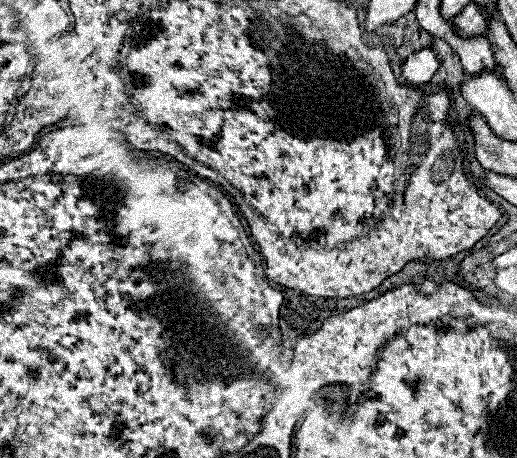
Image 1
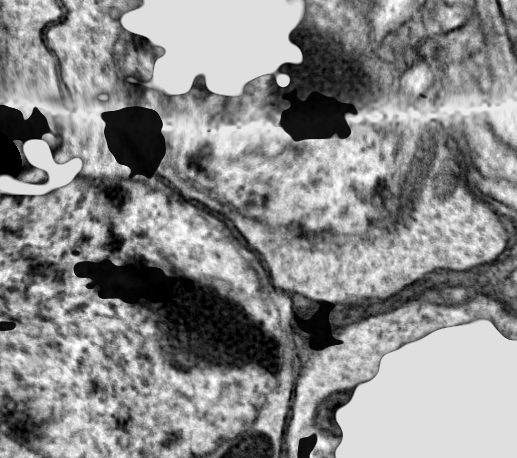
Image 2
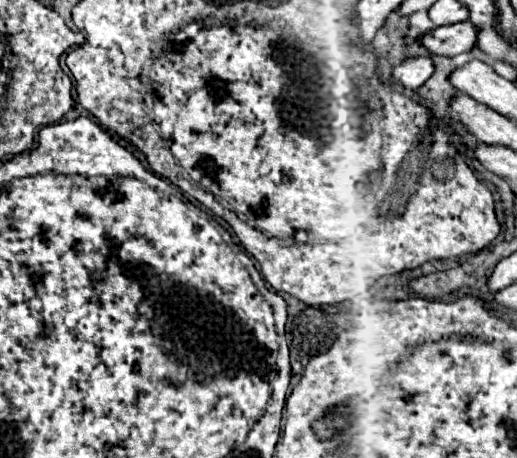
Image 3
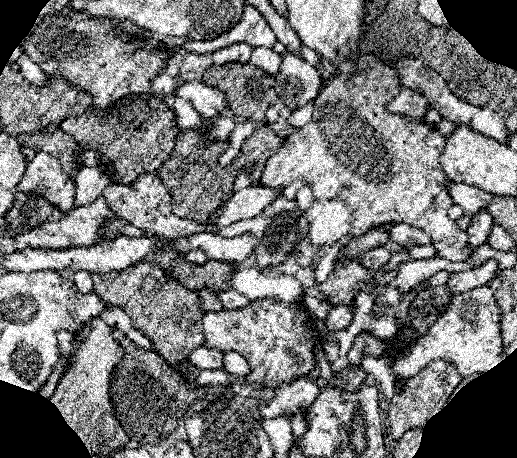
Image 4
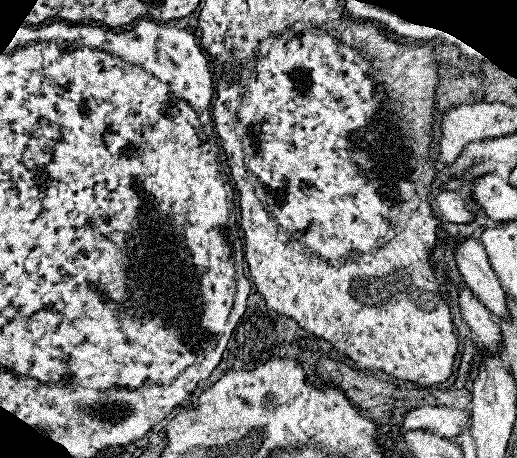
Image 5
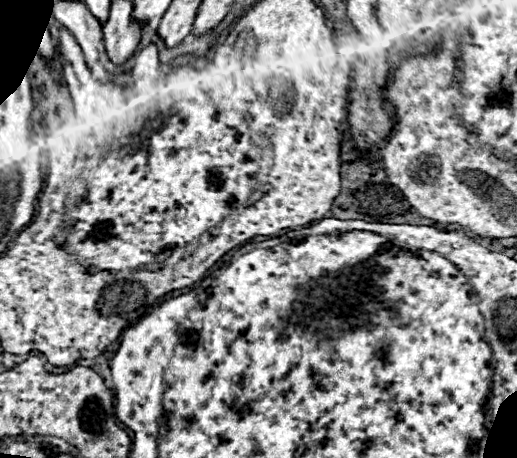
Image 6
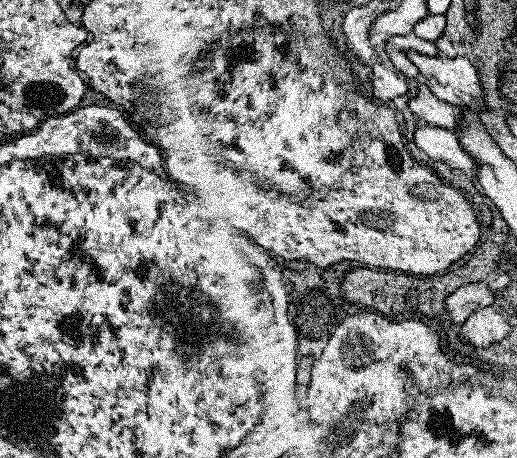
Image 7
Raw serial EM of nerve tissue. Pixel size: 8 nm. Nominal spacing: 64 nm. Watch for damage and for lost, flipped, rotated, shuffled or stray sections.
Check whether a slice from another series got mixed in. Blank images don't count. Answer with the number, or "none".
4

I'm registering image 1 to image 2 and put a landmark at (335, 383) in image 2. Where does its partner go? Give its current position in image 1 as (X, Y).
(327, 376)

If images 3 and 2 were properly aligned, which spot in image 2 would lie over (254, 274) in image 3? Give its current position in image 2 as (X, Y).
(260, 271)

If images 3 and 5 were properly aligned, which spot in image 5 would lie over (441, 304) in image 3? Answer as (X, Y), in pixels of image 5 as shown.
(357, 410)

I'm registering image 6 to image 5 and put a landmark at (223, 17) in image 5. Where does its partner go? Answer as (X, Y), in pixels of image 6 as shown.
(83, 331)

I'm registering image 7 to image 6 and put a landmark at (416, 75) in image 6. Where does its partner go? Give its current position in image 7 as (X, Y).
(431, 333)

